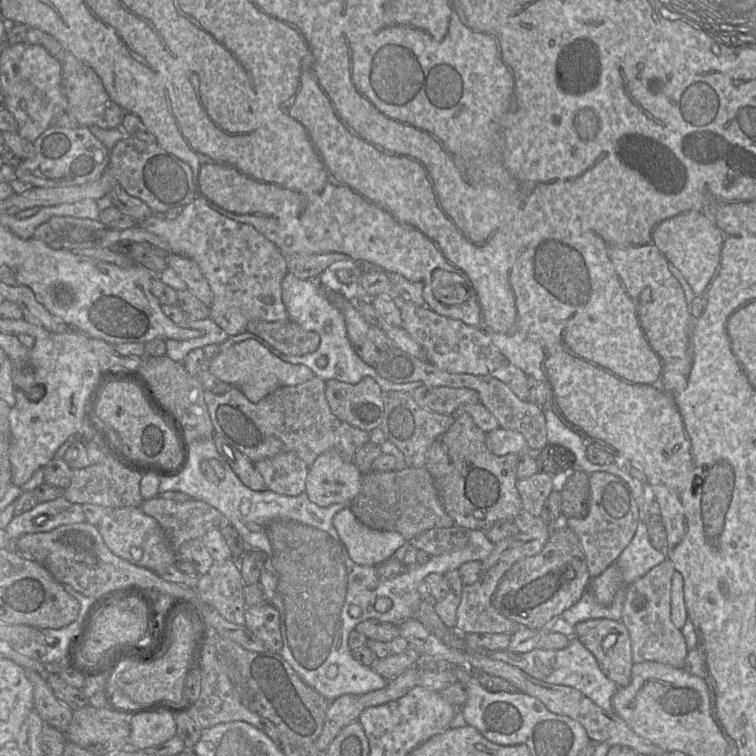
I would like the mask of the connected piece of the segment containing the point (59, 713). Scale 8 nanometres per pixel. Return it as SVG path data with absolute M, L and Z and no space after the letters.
M30 669L25 670L33 685L34 709L45 724L65 733L72 721L73 710L55 697L44 677Z

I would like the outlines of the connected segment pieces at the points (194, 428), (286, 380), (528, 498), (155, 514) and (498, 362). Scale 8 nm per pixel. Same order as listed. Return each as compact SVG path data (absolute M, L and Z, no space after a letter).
M145 355L138 370L160 402L181 422L188 443L212 439L215 430L205 403L205 390L199 377L190 375L182 363L173 361L167 355L160 357Z
M253 339L241 341L219 352L210 360L208 370L219 381L240 389L253 403L259 402L281 386L296 386L315 376L305 365L284 362Z
M537 472L529 478L518 479L516 486L523 509L540 518L543 505L553 491L552 477L546 473Z
M155 496L143 500L140 508L158 521L177 552L182 543L201 539L210 529L220 528L224 522L224 516L217 509L196 499L180 502Z
M401 298L393 301L401 313L401 328L421 346L426 361L451 374L494 377L506 384L520 400L529 400L527 376L500 353L490 337L485 333L465 324L461 320L441 316L427 306L418 306L411 302L405 302Z

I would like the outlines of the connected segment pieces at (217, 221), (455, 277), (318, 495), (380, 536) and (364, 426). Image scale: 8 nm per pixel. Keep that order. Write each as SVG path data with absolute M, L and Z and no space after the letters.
M197 197L187 204L174 220L166 220L161 215L153 214L142 222L137 222L137 226L165 239L174 254L183 255L197 263L213 293L209 317L229 336L246 332L247 324L252 320L275 322L288 319L282 301L282 281L289 272L287 256L252 225L237 222L219 213L211 208L204 198Z
M436 270L432 279L433 296L446 306L462 304L468 299L467 283L455 272Z
M330 450L319 455L309 467L305 493L320 507L350 504L362 488L362 475L353 461Z
M350 507L339 511L333 518L333 525L346 547L349 557L353 562L363 566L378 566L386 560L394 557L395 551L405 542L405 538L397 532L377 531L360 523Z
M365 377L354 385L327 380L325 397L331 412L341 421L366 432L380 427L382 391L372 378Z

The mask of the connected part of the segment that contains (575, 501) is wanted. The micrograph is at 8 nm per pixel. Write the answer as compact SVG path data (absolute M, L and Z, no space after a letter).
M574 470L560 495L562 519L586 517L591 496L589 475L581 470Z

